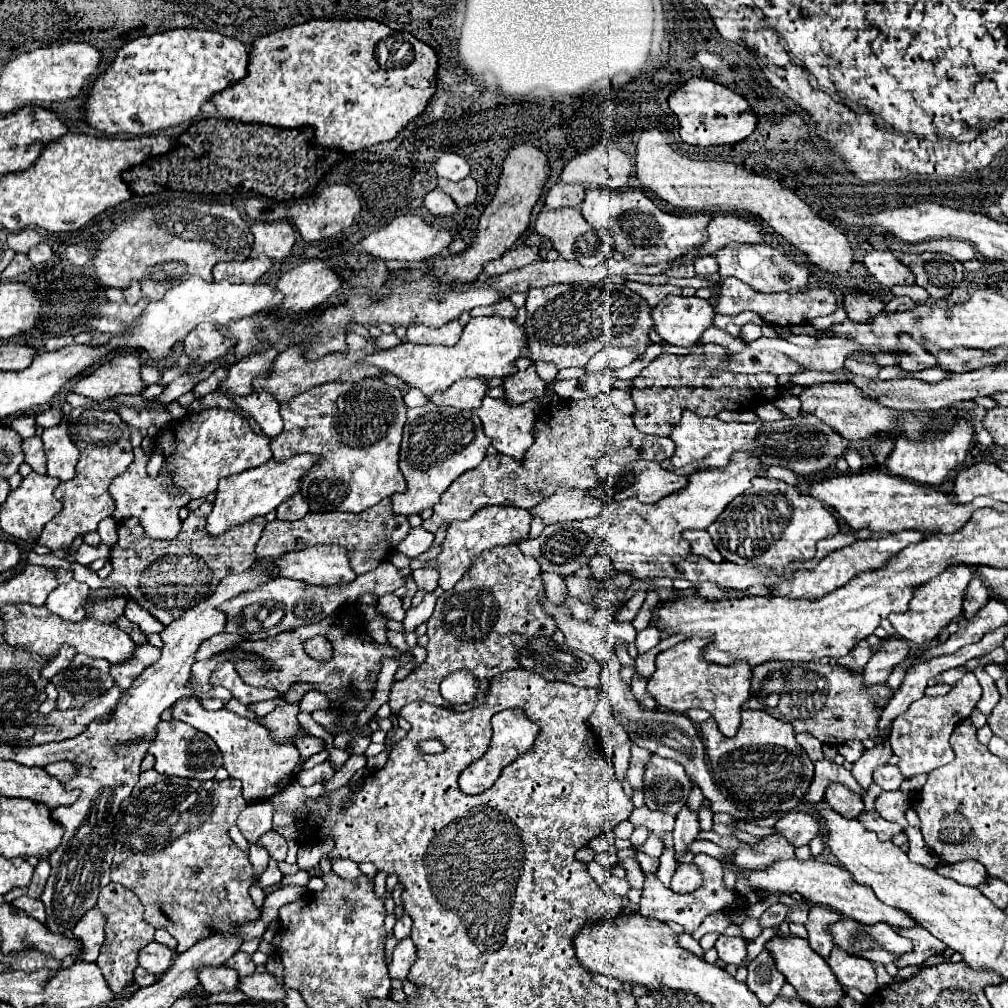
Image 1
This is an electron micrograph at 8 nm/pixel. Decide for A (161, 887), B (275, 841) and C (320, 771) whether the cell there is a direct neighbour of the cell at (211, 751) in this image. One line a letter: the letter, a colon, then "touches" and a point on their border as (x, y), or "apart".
A: touches (181, 777)
B: apart
C: apart

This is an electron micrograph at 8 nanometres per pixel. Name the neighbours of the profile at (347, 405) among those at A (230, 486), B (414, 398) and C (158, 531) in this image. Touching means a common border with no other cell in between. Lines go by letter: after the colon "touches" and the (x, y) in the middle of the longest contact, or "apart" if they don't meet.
A: touches (303, 454)
B: touches (403, 400)
C: touches (270, 448)

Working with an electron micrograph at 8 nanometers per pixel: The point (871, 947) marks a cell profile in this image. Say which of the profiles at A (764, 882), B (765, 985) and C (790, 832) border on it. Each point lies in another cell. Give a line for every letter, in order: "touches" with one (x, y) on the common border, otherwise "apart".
A: touches (870, 924)
B: apart
C: apart

